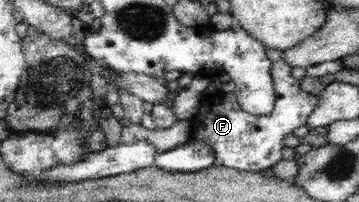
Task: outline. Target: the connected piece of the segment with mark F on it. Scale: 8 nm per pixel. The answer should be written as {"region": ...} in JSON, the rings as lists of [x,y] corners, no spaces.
{"region":[[[283,59],[272,62],[275,105],[266,116],[252,116],[252,113],[244,112],[238,104],[236,92],[219,91],[203,96],[198,113],[190,121],[193,123],[194,139],[212,147],[213,165],[259,173],[271,169],[282,159],[284,137],[290,135],[296,127],[305,125],[317,105],[317,96],[301,88],[300,80],[292,76],[291,69],[292,66]]]}

